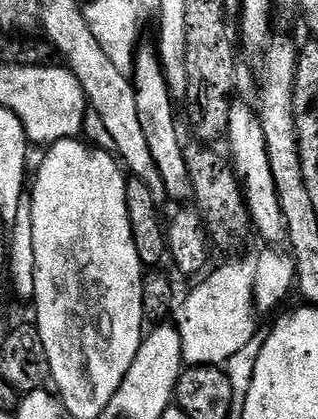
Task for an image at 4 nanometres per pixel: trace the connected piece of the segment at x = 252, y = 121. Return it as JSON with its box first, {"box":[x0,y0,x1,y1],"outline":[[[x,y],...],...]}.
{"box":[230,100,286,244],"outline":[[[241,100],[230,107],[230,150],[234,153],[232,165],[245,195],[246,209],[255,231],[267,238],[267,243],[278,244],[286,238],[286,221],[280,210],[280,200],[276,194],[276,180],[272,178],[272,164],[268,158],[268,148],[264,140],[261,117],[253,105],[245,106]]]}

